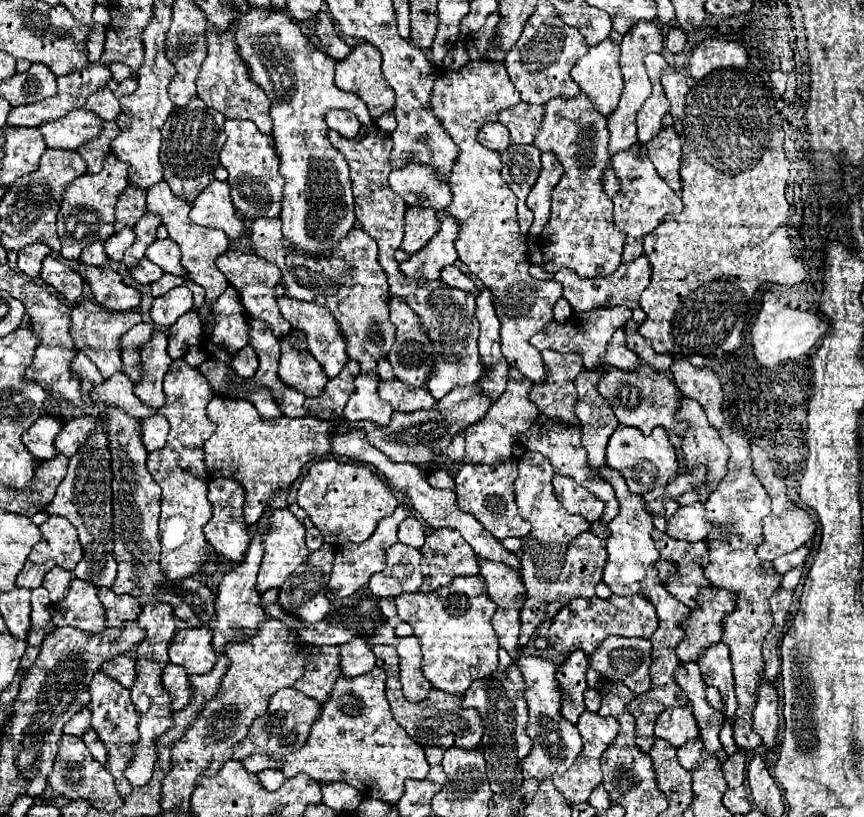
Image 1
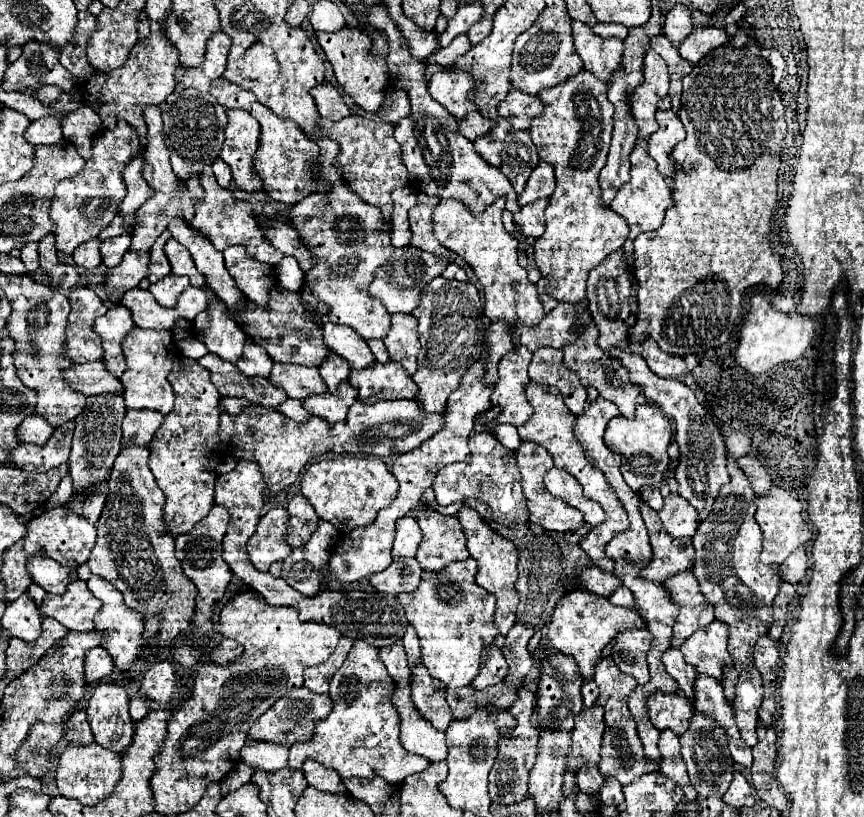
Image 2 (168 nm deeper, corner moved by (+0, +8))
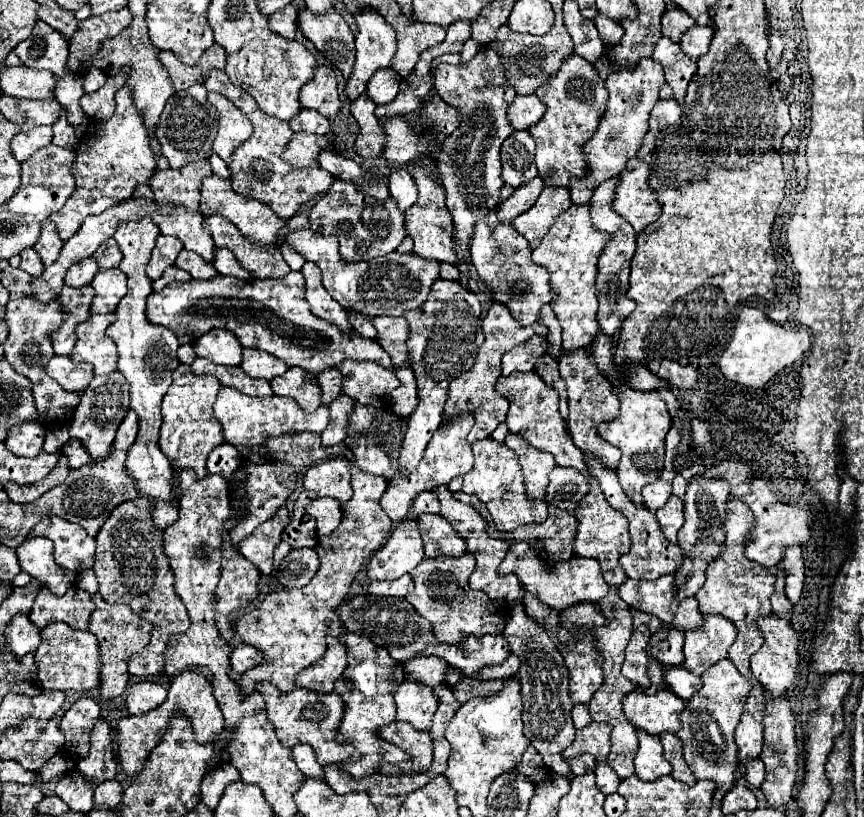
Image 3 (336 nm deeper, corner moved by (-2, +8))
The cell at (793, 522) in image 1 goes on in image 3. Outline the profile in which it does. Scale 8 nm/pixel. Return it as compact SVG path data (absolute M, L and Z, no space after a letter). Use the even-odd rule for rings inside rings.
M753 480L751 482L751 492L741 498L745 502L753 516L755 524L749 532L749 542L745 542L745 556L761 566L777 566L781 562L783 550L787 546L795 544L805 544L809 540L809 522L807 522L807 512L799 506L783 504L775 492L771 492L769 484L765 480Z

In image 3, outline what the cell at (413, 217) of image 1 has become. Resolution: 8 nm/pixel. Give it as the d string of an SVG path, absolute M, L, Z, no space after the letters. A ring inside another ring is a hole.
M411 166L409 174L415 180L417 190L419 190L417 202L405 212L405 230L407 230L407 236L411 236L415 242L413 252L421 258L457 264L459 258L457 258L457 254L453 250L453 242L451 242L453 218L449 216L449 210L445 206L445 190L441 188L437 176L425 166Z

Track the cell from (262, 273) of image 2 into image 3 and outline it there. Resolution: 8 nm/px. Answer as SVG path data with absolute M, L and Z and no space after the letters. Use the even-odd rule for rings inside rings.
M215 248L213 250L213 266L217 268L219 274L225 274L225 276L237 276L241 280L253 280L253 276L249 276L249 272L245 272L239 262L235 260L235 256L229 252L229 250L223 250L223 248Z

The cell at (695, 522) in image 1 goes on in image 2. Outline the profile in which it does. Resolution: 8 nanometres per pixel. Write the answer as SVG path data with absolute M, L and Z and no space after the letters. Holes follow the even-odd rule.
M669 494L665 498L665 504L659 512L665 530L673 536L687 536L691 538L697 532L697 518L699 512L695 512L695 508L691 508L691 504L687 504L687 500L683 500L679 494Z

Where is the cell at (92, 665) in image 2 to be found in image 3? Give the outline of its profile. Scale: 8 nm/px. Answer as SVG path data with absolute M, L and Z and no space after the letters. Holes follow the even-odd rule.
M53 622L39 630L41 646L35 652L39 680L45 690L93 690L99 684L99 648L97 638L87 630L73 630L67 624Z

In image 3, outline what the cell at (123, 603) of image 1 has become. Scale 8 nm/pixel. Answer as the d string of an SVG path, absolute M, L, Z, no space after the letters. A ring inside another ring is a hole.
M95 594L93 602L95 602L95 612L91 614L87 630L97 636L99 652L101 652L99 694L103 696L103 700L111 700L111 698L115 698L115 696L125 692L127 680L129 680L127 658L131 654L135 654L135 652L141 652L149 644L149 638L151 638L151 632L153 632L153 624L149 624L147 620L141 620L141 616L137 616L125 604L107 604L101 598L101 594Z

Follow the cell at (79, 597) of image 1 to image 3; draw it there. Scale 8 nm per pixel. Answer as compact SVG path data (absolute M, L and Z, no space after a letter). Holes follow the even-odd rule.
M77 586L69 588L63 596L55 596L49 588L43 588L35 598L29 620L39 628L51 622L65 622L75 630L87 630L93 608L95 604L91 602L91 594Z

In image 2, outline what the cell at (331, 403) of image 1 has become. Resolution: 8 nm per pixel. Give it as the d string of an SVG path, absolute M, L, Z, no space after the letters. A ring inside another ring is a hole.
M345 380L343 384L339 384L339 388L335 392L307 396L303 400L303 406L307 408L307 412L325 418L329 424L335 424L347 416L347 410L357 400L357 394L359 392L355 392L355 388L351 388L351 384L347 384L347 380Z

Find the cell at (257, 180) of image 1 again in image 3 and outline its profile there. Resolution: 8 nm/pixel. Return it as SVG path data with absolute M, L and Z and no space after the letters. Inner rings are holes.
M209 92L207 100L217 108L217 118L219 118L219 130L213 142L213 152L219 154L229 164L233 150L251 136L253 126L247 120L247 116L243 116L241 110L233 106L225 96Z

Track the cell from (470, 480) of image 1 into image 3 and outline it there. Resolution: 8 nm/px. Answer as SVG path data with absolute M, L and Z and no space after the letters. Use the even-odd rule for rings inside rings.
M485 438L485 440L477 440L473 444L473 452L475 452L475 464L467 474L463 474L463 480L465 480L463 492L475 494L487 506L495 526L501 532L515 530L517 526L523 526L523 524L547 520L547 502L533 500L527 496L519 458L513 450L509 450L503 442L495 442L493 438Z

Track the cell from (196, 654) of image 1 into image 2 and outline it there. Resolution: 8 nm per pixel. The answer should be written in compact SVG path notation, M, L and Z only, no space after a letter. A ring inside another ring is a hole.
M223 638L215 648L209 648L207 654L209 654L211 662L215 662L215 664L227 664L227 662L237 660L243 654L243 646L239 642L235 642L235 640Z

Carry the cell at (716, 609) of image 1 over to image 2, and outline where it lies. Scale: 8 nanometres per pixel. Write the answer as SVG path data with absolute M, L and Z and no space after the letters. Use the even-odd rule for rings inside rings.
M679 572L663 584L671 598L681 606L679 616L673 626L673 648L679 648L695 630L711 624L713 608L707 604L705 596L699 592L699 582L693 572Z

